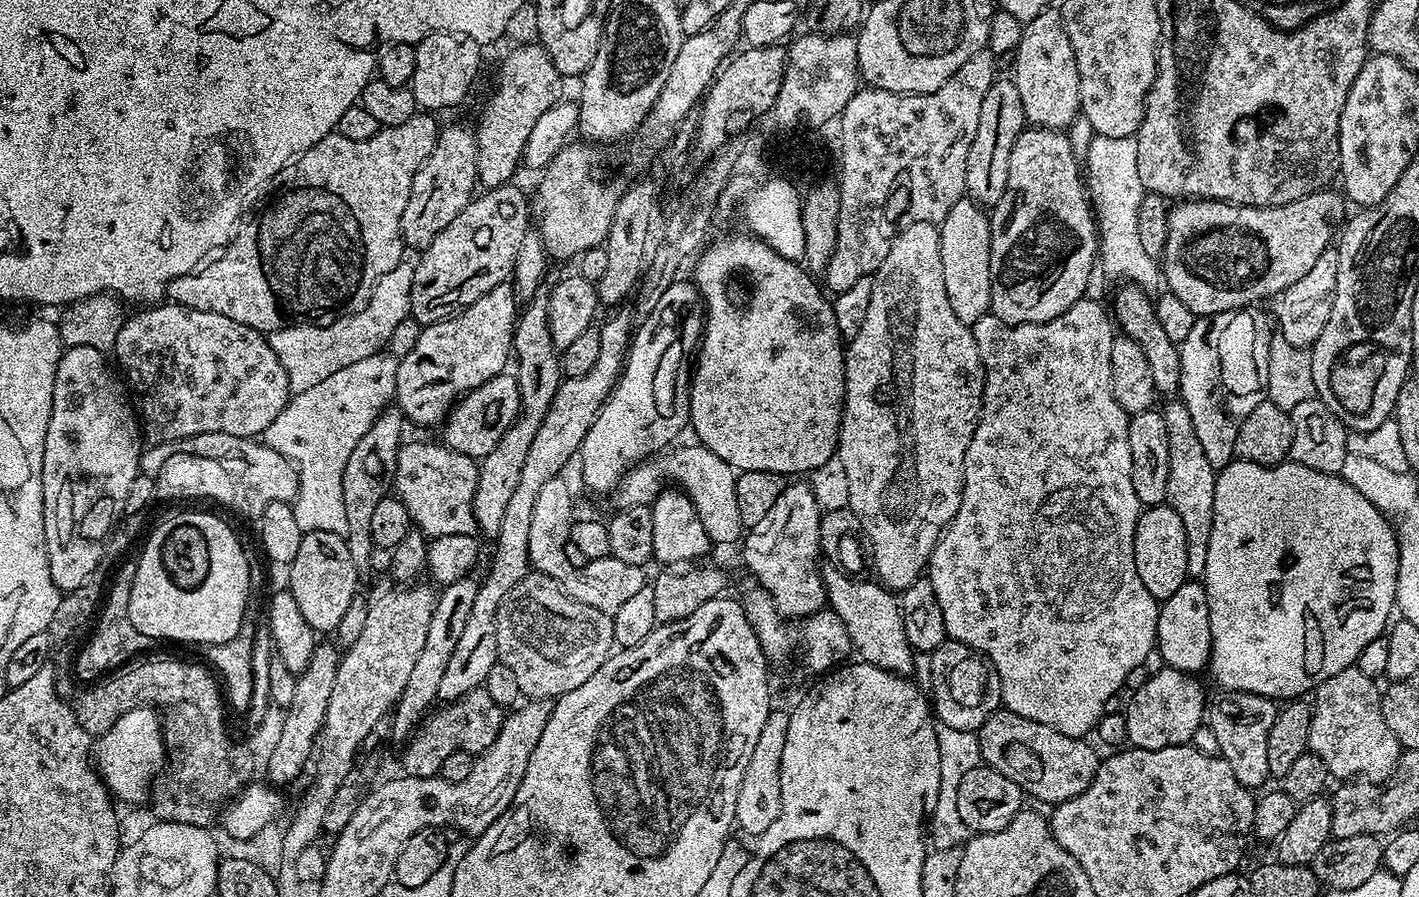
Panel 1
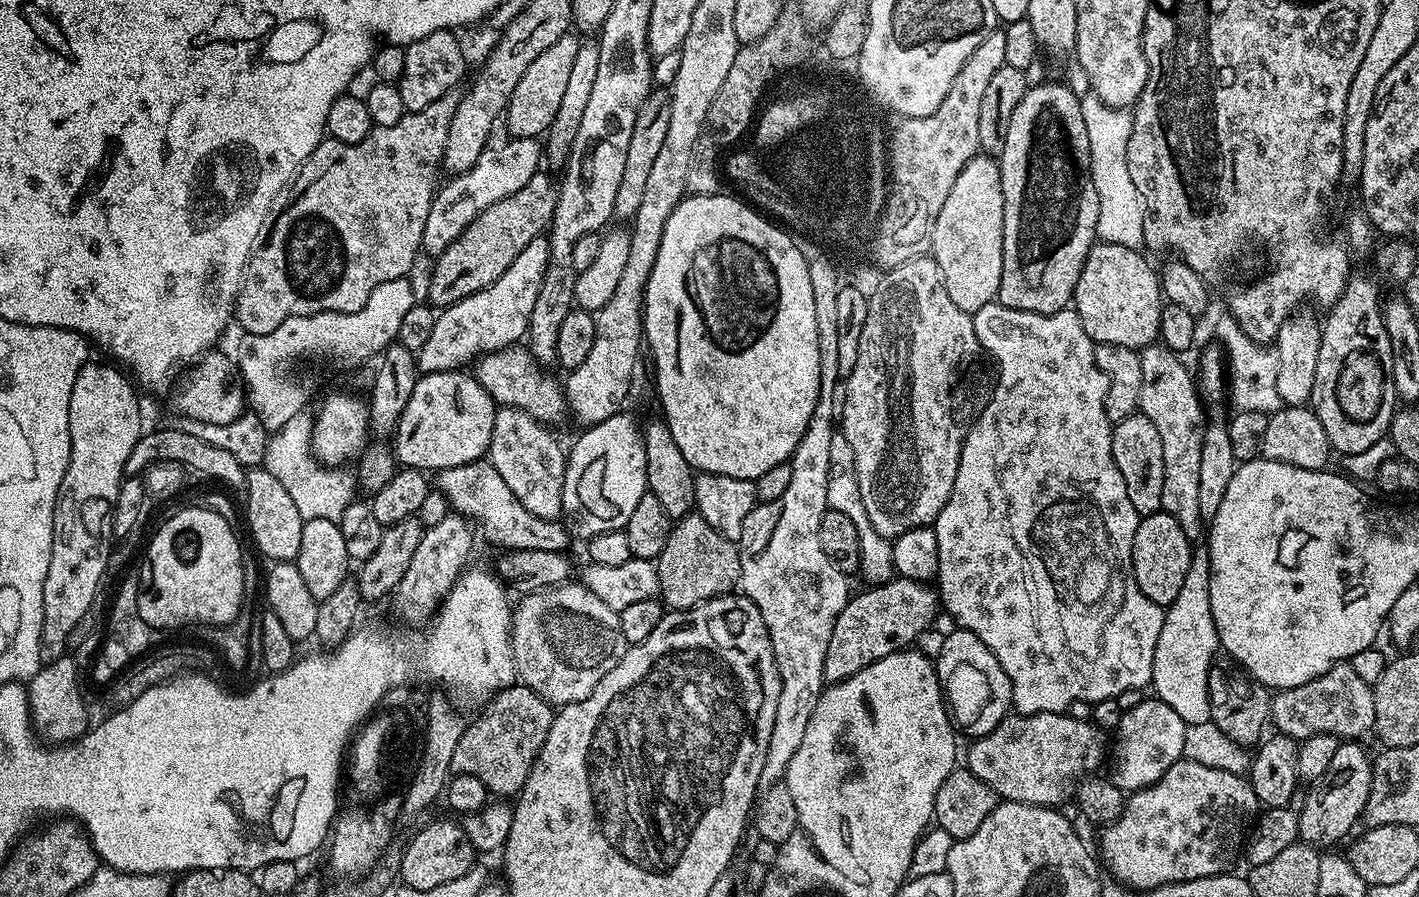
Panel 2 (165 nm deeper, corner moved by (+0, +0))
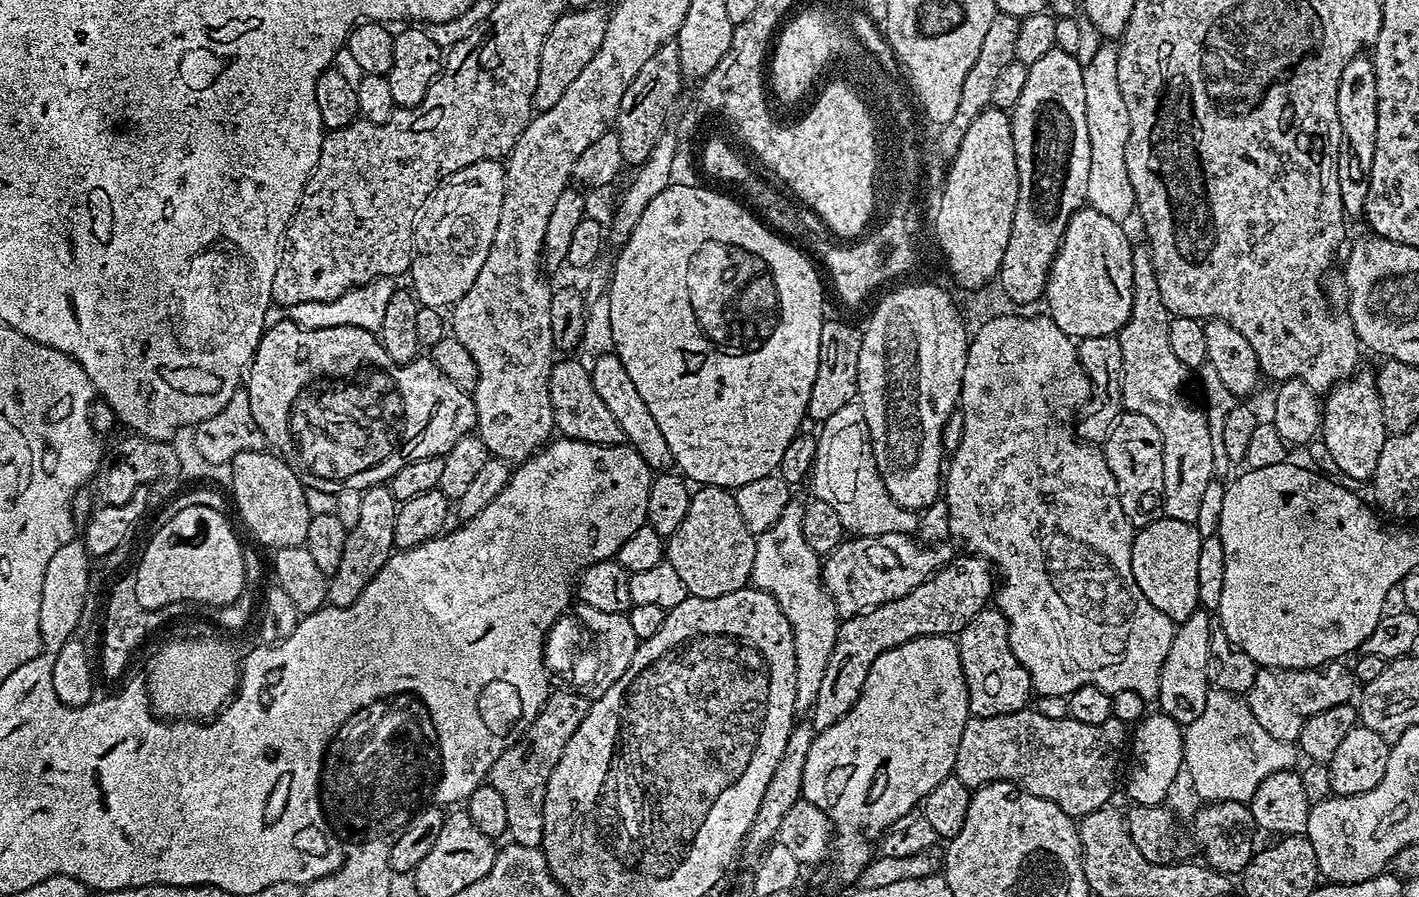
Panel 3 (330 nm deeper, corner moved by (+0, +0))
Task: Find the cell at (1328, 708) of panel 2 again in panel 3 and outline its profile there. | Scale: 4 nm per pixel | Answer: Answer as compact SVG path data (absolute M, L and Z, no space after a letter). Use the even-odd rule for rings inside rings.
M1344 662L1320 664L1316 668L1260 668L1254 678L1254 686L1246 694L1249 710L1258 718L1258 726L1282 742L1299 741L1304 723L1330 706L1342 706L1357 695L1356 673Z

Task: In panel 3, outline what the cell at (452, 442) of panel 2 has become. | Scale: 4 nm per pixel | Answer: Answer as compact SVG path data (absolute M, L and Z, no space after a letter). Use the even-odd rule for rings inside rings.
M281 318L277 324L269 323L265 327L262 338L252 355L252 363L246 369L246 389L250 398L251 413L258 422L267 443L278 455L288 463L290 470L299 476L300 483L305 489L313 492L341 492L342 490L363 490L373 488L376 484L384 484L392 479L392 475L402 466L414 462L418 458L431 456L445 456L464 436L469 435L476 427L476 401L465 389L450 382L442 370L431 358L417 358L408 364L398 364L393 367L392 359L380 350L379 343L368 344L370 334L354 326L330 326L329 328L299 328L297 324L287 318Z

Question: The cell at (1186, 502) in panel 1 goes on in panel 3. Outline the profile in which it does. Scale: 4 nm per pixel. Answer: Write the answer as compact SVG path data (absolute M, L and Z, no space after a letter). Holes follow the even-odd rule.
M1136 246L1132 249L1132 265L1134 266L1134 306L1130 310L1130 318L1120 327L1118 339L1122 346L1122 366L1124 374L1120 378L1120 399L1125 412L1137 412L1150 418L1154 426L1158 426L1158 434L1162 434L1162 474L1164 475L1164 507L1163 515L1174 518L1178 522L1195 524L1198 509L1202 503L1202 493L1206 486L1217 475L1214 468L1213 448L1210 446L1210 430L1207 428L1207 414L1199 403L1192 401L1188 393L1188 383L1193 382L1193 373L1185 364L1178 362L1174 349L1170 346L1170 330L1168 322L1170 314L1162 302L1162 294L1158 291L1158 278L1154 274L1152 254L1147 247Z

